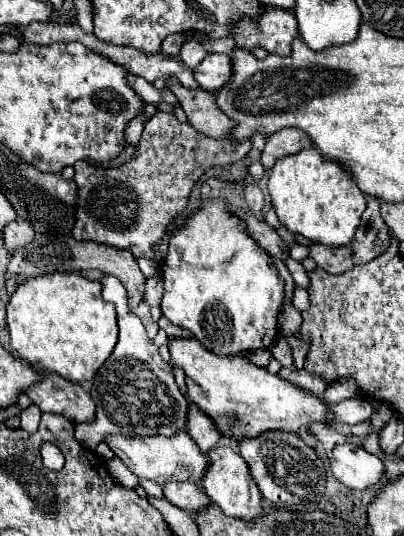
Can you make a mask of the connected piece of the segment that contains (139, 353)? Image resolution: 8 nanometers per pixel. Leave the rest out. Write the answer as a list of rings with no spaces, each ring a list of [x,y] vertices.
[[[116,277],[98,279],[102,285],[102,299],[112,303],[118,313],[118,343],[106,363],[98,369],[92,385],[92,399],[96,401],[96,417],[90,423],[76,425],[76,439],[90,451],[104,439],[104,435],[174,435],[186,423],[188,401],[182,397],[170,363],[164,363],[158,349],[146,335],[138,315],[128,305],[128,293]]]

